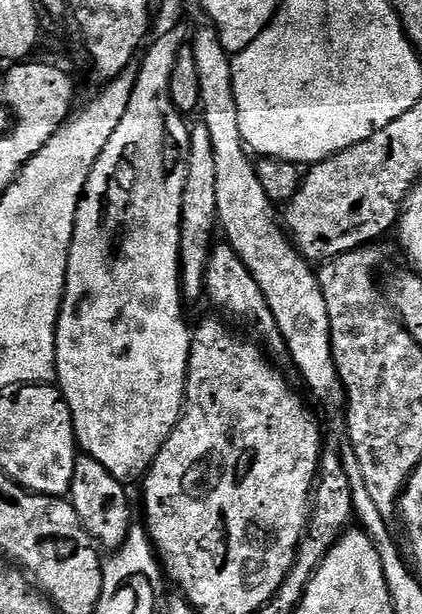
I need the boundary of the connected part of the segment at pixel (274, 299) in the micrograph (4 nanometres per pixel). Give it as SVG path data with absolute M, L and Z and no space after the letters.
M212 25L199 28L194 35L192 32L191 46L195 53L195 66L199 68L199 111L205 114L203 126L211 133L211 145L215 149L215 205L220 230L225 230L224 242L235 249L243 265L247 265L255 277L275 317L275 325L285 342L285 351L293 358L302 381L313 390L314 397L325 406L331 418L337 419L340 415L342 418L347 400L345 388L341 386L341 374L333 359L327 301L323 297L317 271L308 259L297 252L279 222L278 212L277 215L273 212L276 211L275 204L269 200L267 193L263 193L263 185L259 185L256 162L241 136L233 88L233 59Z

